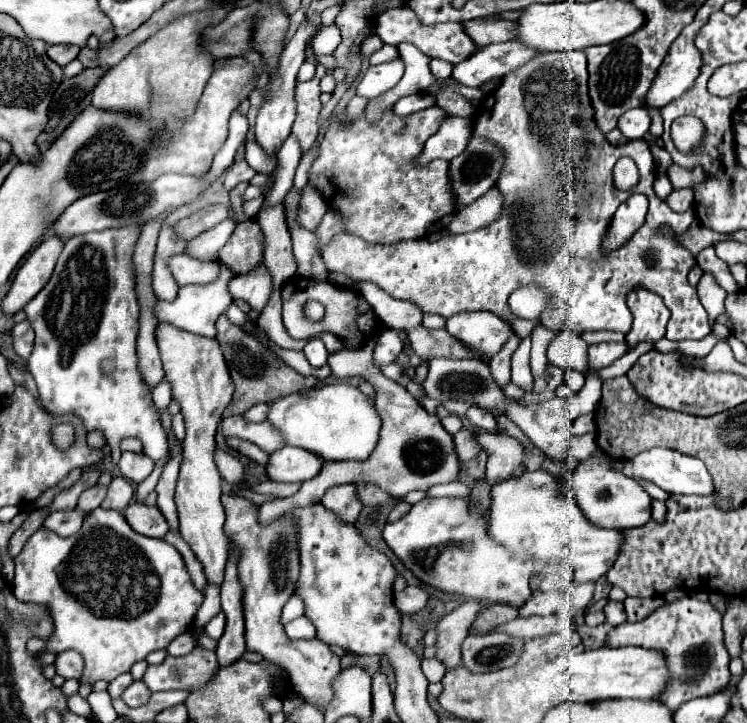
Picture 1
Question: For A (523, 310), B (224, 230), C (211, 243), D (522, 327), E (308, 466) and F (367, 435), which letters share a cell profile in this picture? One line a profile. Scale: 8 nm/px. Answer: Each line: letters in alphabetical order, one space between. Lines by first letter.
A
B C
D
E
F

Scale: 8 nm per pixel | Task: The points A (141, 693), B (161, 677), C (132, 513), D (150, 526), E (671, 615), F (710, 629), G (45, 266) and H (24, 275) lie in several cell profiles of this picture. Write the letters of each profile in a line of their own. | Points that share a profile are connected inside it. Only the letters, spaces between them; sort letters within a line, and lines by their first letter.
A
B
C D
E F
G H

